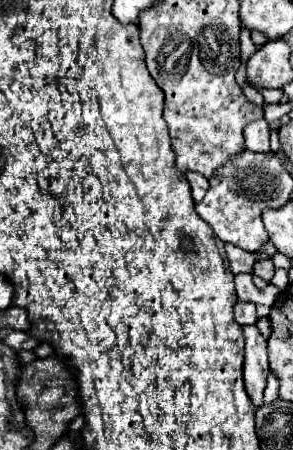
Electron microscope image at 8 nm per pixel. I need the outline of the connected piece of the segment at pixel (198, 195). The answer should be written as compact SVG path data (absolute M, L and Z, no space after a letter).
M187 172L185 174L189 184L191 184L191 192L193 192L193 200L199 202L205 198L205 192L209 190L209 180L205 180L205 176L197 174L197 172Z

